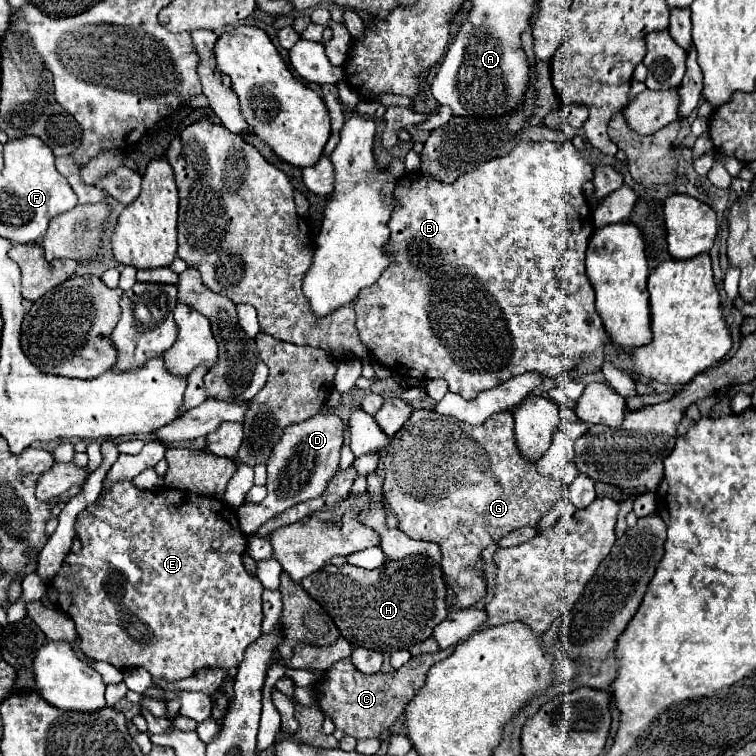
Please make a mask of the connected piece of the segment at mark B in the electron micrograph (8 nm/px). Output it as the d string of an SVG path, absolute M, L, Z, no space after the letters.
M520 141L510 153L496 157L492 161L482 163L478 169L460 175L452 185L438 183L434 179L426 179L424 175L404 177L396 187L394 195L400 199L400 205L394 209L390 219L390 253L394 255L394 263L382 271L380 279L362 289L356 303L356 327L360 331L360 339L368 345L372 359L390 367L396 375L404 379L434 379L440 377L448 383L448 389L464 399L474 399L476 393L484 389L498 387L506 379L526 373L538 371L550 379L556 379L564 373L564 367L574 359L582 359L588 353L594 353L598 347L610 343L602 319L594 307L594 289L584 271L586 247L588 239L594 233L594 219L590 205L584 197L582 183L584 183L584 159L582 155L566 143L550 143L550 141Z

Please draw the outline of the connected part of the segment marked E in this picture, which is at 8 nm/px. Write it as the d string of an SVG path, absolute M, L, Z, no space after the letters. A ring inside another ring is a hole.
M114 481L106 495L96 499L92 505L88 505L84 511L78 513L76 519L76 535L82 543L80 553L68 553L60 571L56 577L52 577L50 585L58 591L58 605L76 625L76 633L80 637L82 651L96 661L108 661L118 669L128 669L128 667L142 667L146 669L152 677L160 677L166 681L180 681L186 677L192 677L198 669L206 667L222 667L222 669L232 669L238 667L238 663L244 659L246 649L262 635L262 583L258 577L250 577L242 565L242 555L246 551L248 539L240 529L236 511L222 503L220 499L206 497L206 495L194 495L188 491L180 489L156 489L156 491L142 491L138 489L132 481ZM214 539L222 539L220 549L212 549Z

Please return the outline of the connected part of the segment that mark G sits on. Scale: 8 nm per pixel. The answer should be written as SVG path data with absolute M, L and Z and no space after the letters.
M412 411L410 419L386 447L384 471L384 497L400 521L400 531L410 539L432 541L440 547L446 585L452 589L454 605L460 609L476 605L486 595L484 581L472 571L480 553L514 529L538 525L554 503L568 493L560 479L540 475L536 463L522 459L514 443L514 417L510 411L494 413L476 427L434 411Z

